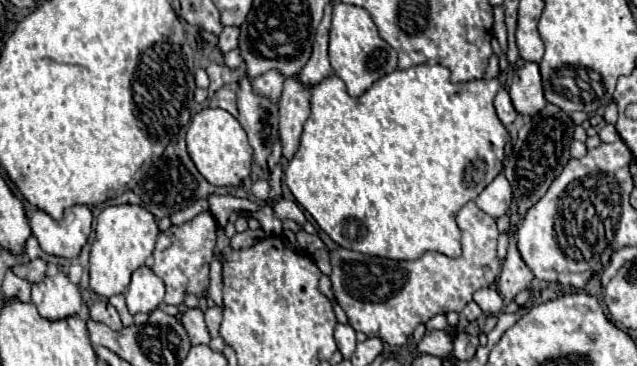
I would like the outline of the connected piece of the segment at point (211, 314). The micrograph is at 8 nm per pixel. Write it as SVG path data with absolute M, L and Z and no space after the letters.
M219 306L207 308L207 310L205 310L205 322L207 322L209 334L211 334L211 336L217 336L217 334L219 334L219 324L221 324L221 308L219 308Z

